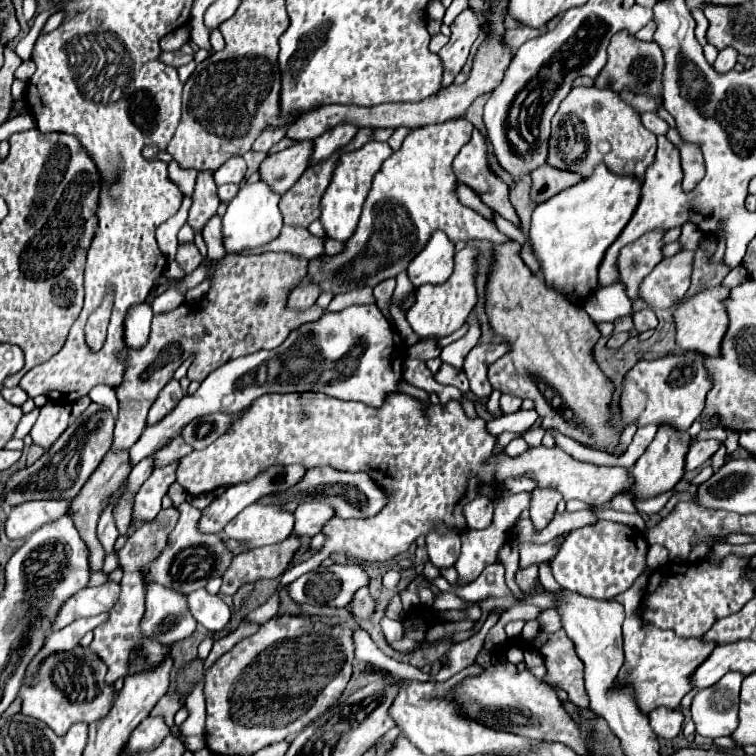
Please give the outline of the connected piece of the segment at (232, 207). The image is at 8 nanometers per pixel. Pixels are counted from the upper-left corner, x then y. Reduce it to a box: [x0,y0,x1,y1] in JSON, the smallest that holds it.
[223,183,283,253]

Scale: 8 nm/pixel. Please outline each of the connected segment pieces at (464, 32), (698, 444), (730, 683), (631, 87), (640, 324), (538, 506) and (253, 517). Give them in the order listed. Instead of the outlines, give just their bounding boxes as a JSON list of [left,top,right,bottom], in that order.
[[439,9,481,87],[685,441,719,471],[691,673,741,739],[595,31,663,97],[633,309,657,333],[531,489,561,529],[223,503,293,551]]

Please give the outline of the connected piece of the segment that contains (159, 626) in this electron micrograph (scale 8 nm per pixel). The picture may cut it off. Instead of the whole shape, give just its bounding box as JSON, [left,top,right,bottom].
[141,581,197,645]

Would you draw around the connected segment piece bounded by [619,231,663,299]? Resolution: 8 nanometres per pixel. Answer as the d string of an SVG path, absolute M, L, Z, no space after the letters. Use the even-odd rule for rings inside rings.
M663 231L645 233L635 245L627 245L619 255L619 281L627 285L629 299L637 297L637 285L641 279L663 259L661 255Z

